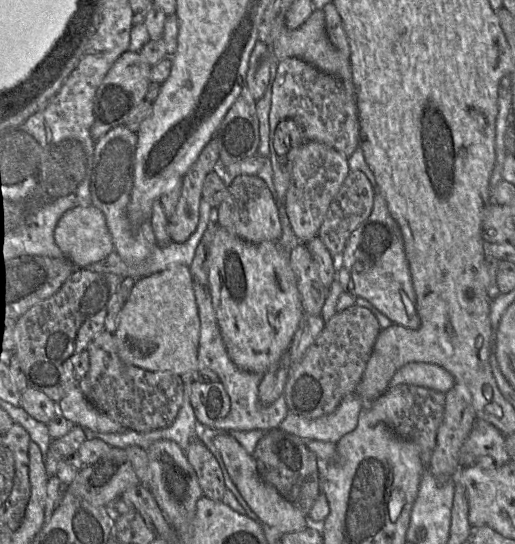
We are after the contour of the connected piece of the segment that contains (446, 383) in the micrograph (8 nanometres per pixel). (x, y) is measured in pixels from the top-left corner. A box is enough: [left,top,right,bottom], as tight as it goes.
[389,362,455,394]

